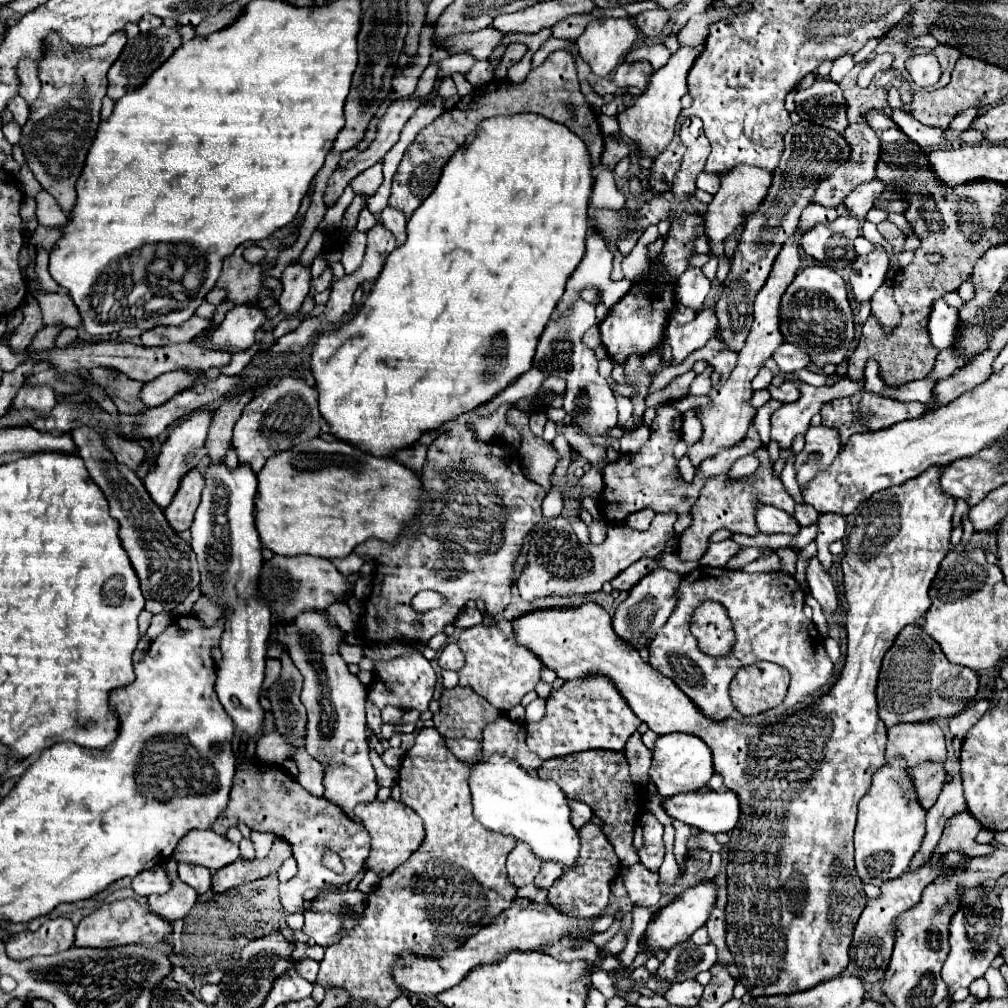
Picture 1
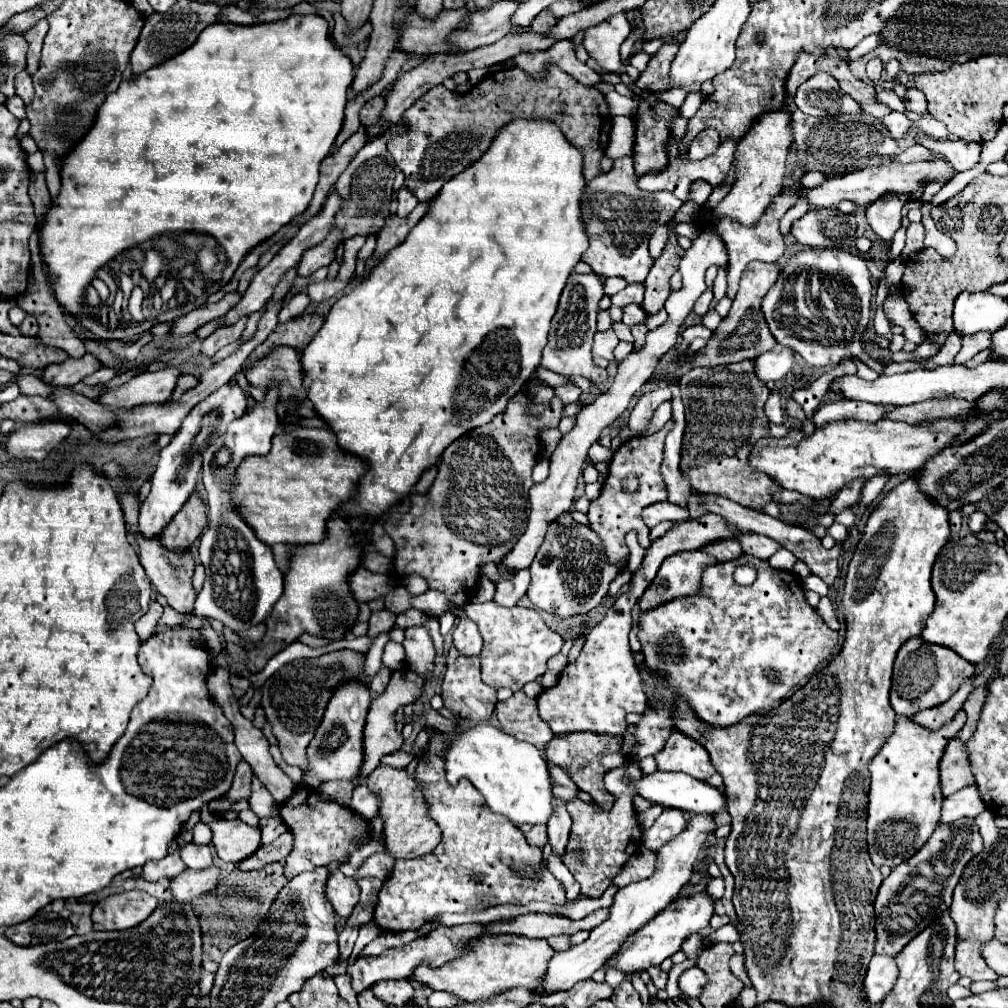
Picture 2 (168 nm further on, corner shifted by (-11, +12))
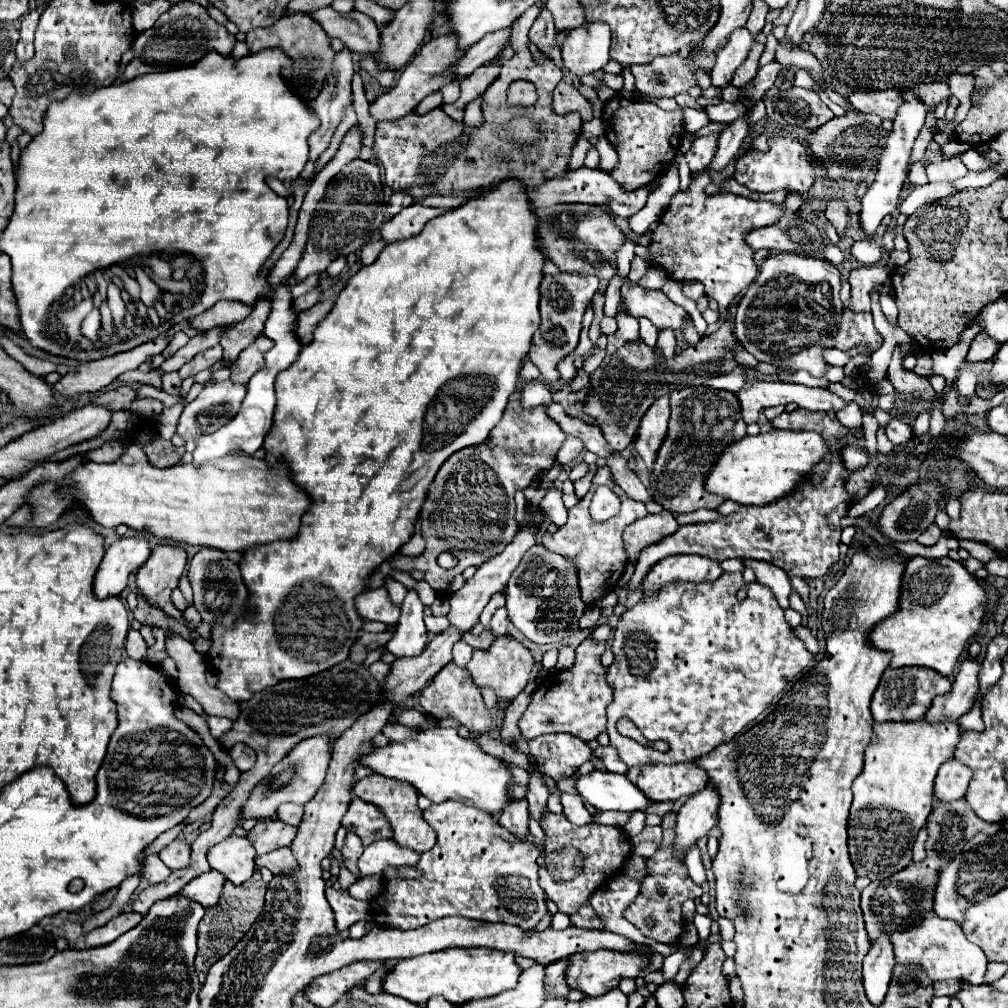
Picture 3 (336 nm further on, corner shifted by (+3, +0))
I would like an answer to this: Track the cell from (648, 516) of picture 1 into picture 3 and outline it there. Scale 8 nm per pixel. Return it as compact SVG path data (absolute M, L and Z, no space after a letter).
M660 512L660 514L650 514L630 526L626 526L622 538L624 538L624 548L628 554L628 562L636 564L640 552L650 546L660 542L662 538L674 534L678 530L678 522L670 512Z

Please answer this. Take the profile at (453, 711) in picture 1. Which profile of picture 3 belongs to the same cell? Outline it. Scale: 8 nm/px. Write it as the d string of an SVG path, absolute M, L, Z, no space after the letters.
M448 662L434 678L432 682L420 692L420 704L422 708L442 720L442 718L456 718L458 722L462 722L472 734L484 734L492 728L492 714L490 710L484 706L484 700L480 696L480 690L476 688L470 672L466 668L456 666L454 662Z

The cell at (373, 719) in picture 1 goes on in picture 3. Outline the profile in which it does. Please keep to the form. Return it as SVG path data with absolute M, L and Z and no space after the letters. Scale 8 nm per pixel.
M382 660L370 664L368 668L370 668L370 674L372 674L374 678L378 678L378 680L384 680L384 678L390 674L390 664L384 664Z

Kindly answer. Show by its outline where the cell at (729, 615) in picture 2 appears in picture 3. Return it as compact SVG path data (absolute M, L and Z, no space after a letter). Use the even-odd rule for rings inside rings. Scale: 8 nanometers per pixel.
M726 572L714 582L670 582L662 586L658 596L644 596L618 620L612 638L614 664L606 672L606 682L614 690L614 700L606 708L606 716L610 744L620 752L626 766L656 762L678 764L706 756L754 722L784 686L814 660L804 642L792 634L792 628L784 620L784 610L778 606L770 588L758 584L756 598L746 596L738 600L736 592L742 586L742 572ZM622 716L630 718L648 742L666 740L670 752L662 754L650 744L636 744L620 736L616 722Z

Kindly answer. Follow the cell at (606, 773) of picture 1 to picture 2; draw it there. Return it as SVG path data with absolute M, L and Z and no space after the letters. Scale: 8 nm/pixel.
M576 732L576 736L554 736L554 740L546 746L546 758L554 766L564 768L568 776L572 776L574 784L588 792L602 810L610 810L614 806L614 796L604 788L602 780L606 772L624 766L628 762L628 756L622 752L622 738L620 736L596 736L592 732Z

